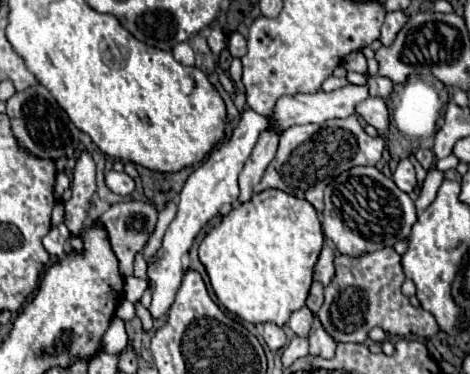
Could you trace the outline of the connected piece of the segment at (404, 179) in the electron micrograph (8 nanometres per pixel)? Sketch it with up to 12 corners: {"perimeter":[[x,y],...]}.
{"perimeter":[[400,160],[392,180],[406,194],[416,188],[414,166]]}

